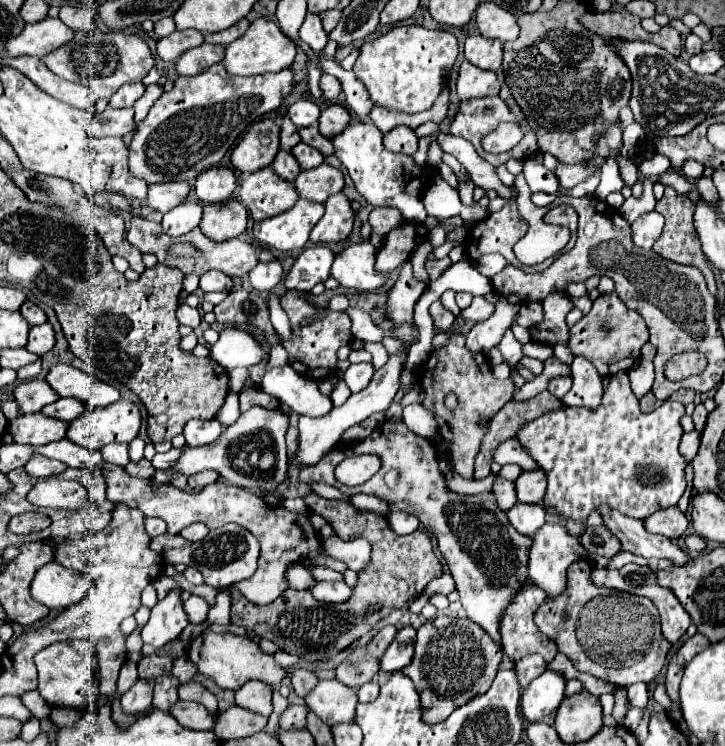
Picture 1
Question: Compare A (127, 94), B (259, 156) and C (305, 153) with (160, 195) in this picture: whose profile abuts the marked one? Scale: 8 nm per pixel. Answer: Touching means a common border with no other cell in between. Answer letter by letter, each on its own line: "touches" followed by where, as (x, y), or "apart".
A: apart
B: apart
C: apart

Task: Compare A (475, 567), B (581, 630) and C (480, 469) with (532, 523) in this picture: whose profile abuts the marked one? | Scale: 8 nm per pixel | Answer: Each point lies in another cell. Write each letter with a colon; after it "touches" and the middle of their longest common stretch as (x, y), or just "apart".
A: touches (515, 527)
B: apart
C: apart

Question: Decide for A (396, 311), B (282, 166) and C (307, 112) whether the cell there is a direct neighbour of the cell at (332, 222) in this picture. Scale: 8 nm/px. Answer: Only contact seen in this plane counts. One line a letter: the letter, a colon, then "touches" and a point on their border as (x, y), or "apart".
A: apart
B: apart
C: apart

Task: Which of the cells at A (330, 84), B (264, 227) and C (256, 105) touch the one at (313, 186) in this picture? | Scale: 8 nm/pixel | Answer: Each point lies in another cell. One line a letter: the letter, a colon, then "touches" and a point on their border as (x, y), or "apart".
A: apart
B: touches (310, 200)
C: apart

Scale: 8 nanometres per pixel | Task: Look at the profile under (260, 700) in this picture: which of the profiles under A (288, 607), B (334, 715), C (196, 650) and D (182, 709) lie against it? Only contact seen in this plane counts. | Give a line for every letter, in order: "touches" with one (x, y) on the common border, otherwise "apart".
A: apart
B: apart
C: touches (255, 680)
D: apart

